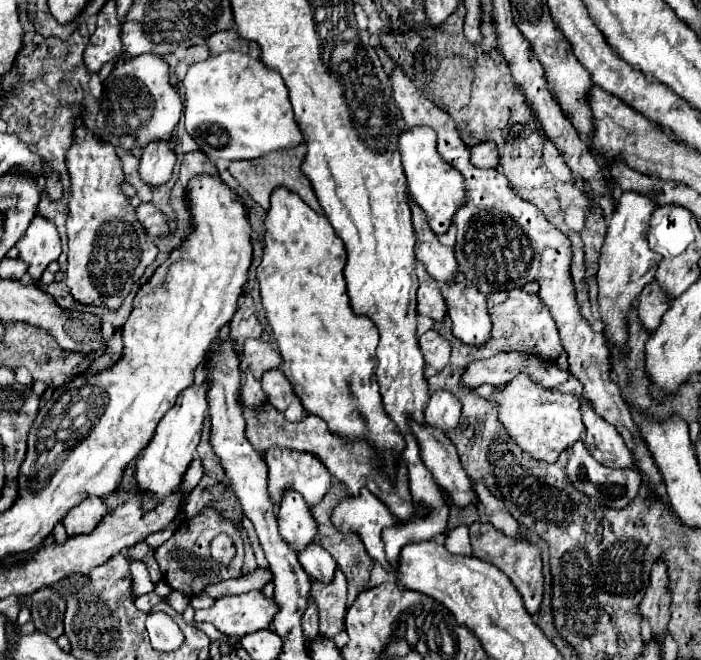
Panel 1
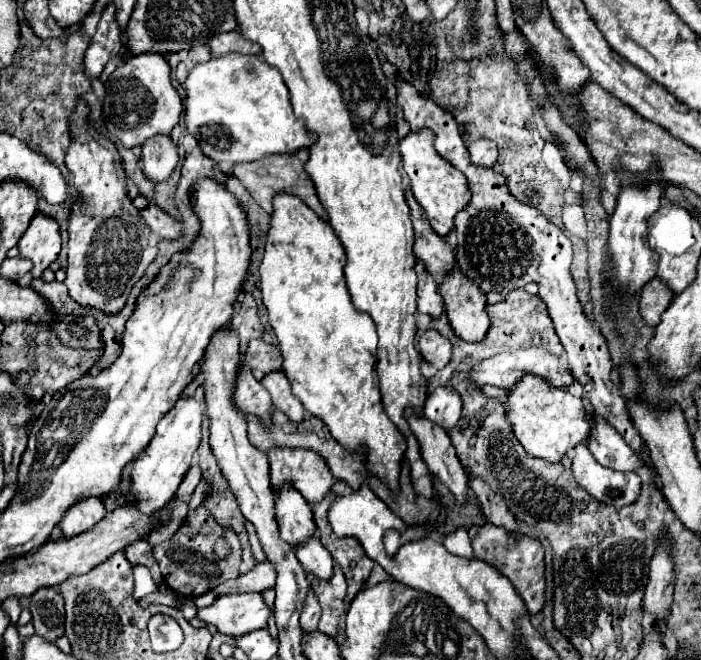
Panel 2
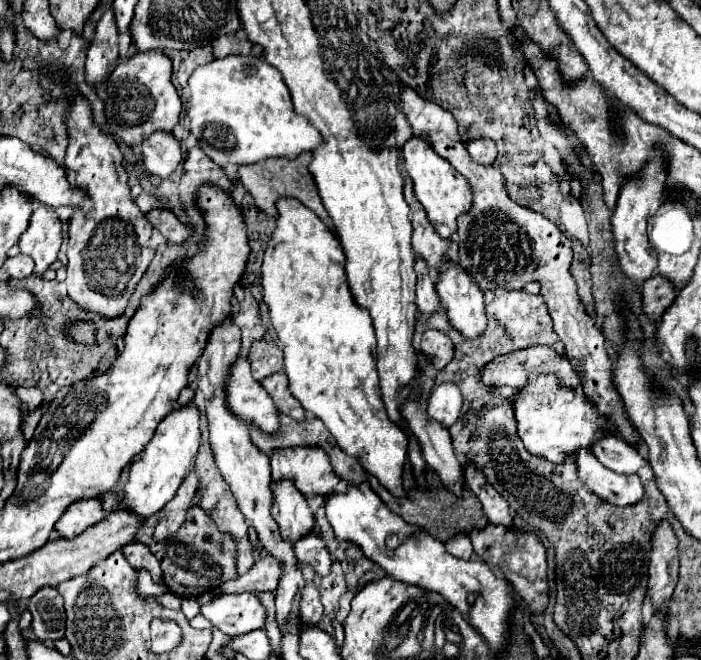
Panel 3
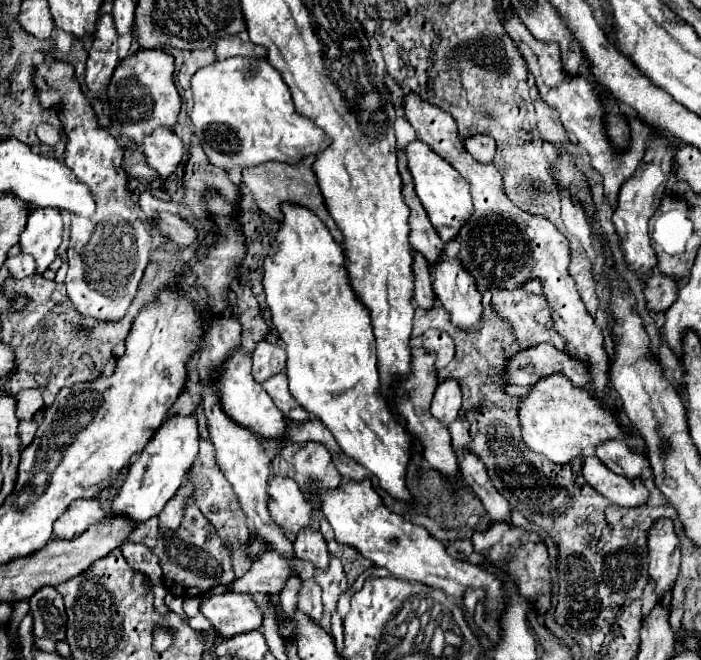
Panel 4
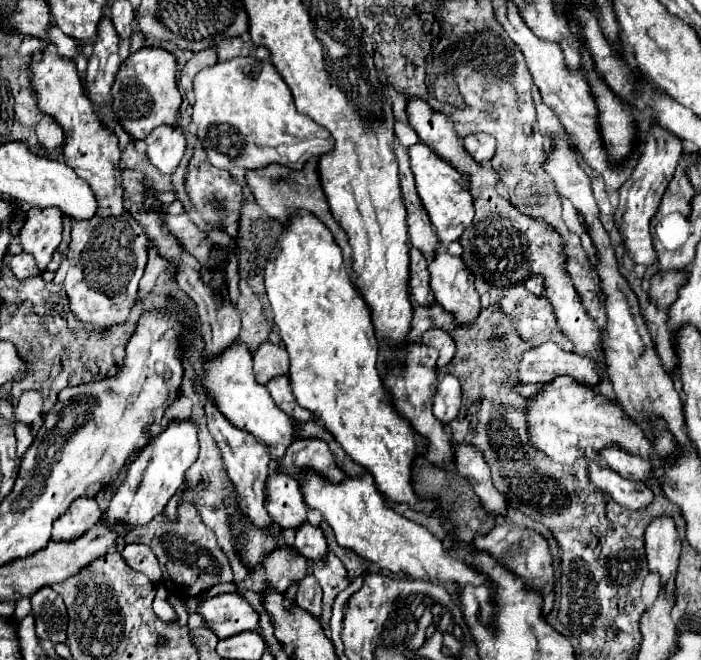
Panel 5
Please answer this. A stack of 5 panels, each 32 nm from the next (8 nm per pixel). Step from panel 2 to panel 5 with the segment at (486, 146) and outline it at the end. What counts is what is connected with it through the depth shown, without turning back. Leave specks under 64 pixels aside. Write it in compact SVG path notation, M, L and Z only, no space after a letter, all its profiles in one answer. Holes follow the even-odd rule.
M472 134L464 138L464 148L466 152L476 160L476 162L488 162L494 156L496 142L490 134Z

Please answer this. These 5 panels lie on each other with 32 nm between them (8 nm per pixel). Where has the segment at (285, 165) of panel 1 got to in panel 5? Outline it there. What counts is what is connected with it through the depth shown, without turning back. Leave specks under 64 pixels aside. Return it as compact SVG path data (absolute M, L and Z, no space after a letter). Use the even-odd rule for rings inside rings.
M316 158L306 160L304 166L302 166L302 170L292 170L292 168L282 166L282 164L268 164L264 168L256 168L252 172L246 172L246 184L252 190L252 194L256 198L256 204L262 210L266 210L272 218L280 220L282 224L286 224L286 220L288 220L288 210L286 208L294 208L294 212L298 212L298 208L306 210L306 212L312 212L334 234L334 240L340 244L340 248L344 252L346 266L352 264L352 260L350 260L350 248L348 248L348 238L346 238L344 230L338 226L338 222L332 218L330 208L326 204L326 196L324 196L324 192L320 188L320 180L318 180L318 172L316 172ZM270 172L276 172L276 176L272 176Z

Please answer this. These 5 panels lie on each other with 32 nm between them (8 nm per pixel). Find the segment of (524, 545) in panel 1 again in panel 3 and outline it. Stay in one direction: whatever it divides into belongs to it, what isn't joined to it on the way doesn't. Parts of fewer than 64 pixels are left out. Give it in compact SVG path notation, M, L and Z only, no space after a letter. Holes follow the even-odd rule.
M488 524L486 528L474 528L470 532L474 554L480 556L494 572L512 582L518 596L526 602L530 614L542 614L548 606L548 578L546 578L546 548L532 532L508 530Z

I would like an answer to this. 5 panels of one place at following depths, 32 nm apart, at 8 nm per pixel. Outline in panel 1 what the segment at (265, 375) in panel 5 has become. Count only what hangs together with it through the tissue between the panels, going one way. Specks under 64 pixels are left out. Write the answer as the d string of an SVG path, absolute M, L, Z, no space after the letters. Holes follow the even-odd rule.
M246 340L244 352L240 356L240 370L242 374L250 372L256 380L268 370L274 370L280 366L280 354L272 348L272 344L264 340Z

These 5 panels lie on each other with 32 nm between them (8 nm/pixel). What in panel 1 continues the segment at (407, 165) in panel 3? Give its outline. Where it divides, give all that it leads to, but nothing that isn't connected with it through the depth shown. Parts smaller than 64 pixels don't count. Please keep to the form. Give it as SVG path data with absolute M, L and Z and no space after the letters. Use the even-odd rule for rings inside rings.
M408 128L400 132L398 152L402 156L404 174L408 178L408 196L426 212L432 232L446 232L454 212L464 202L462 174L456 172L456 168L452 168L448 162L444 162L442 156L436 152L436 134L432 132L432 128Z

